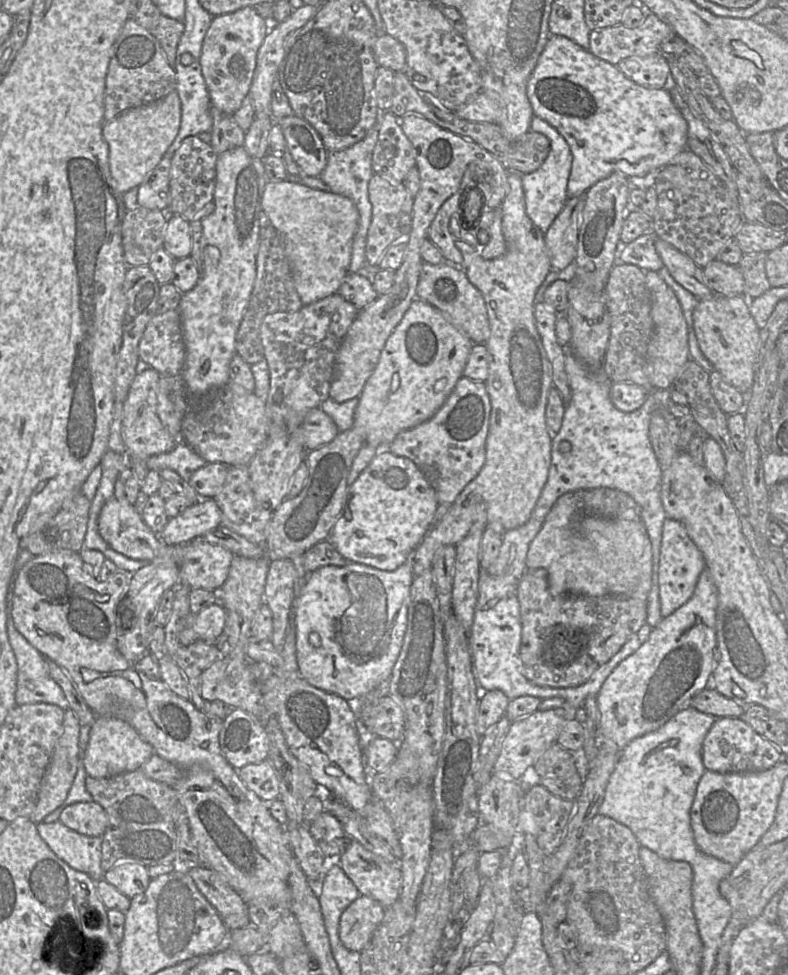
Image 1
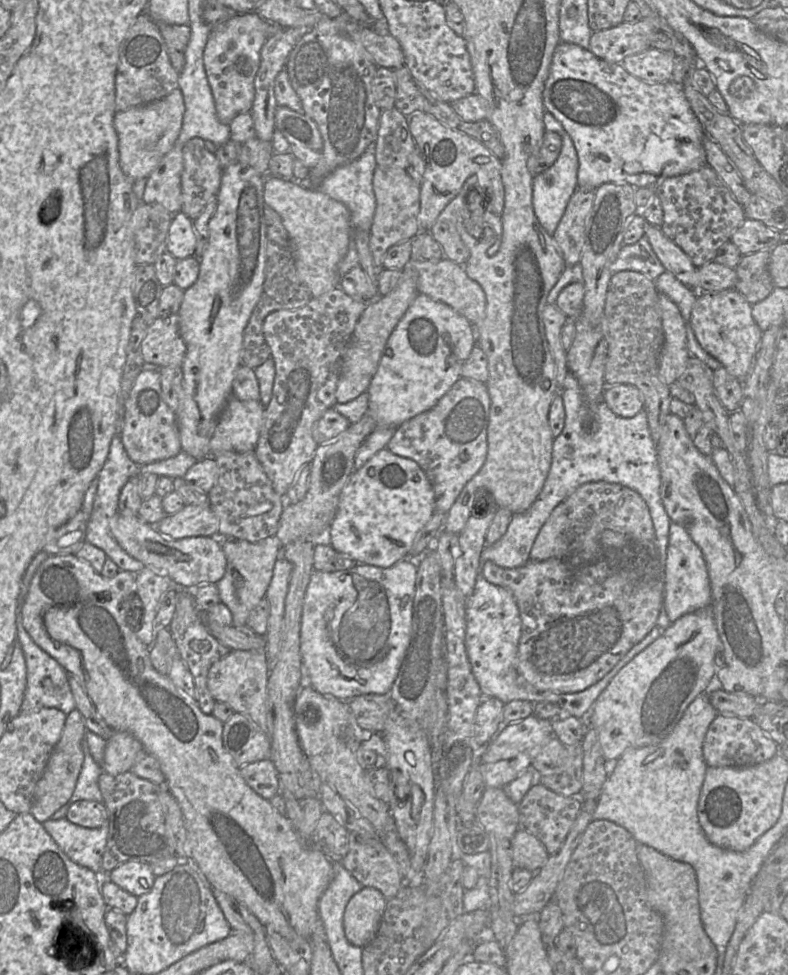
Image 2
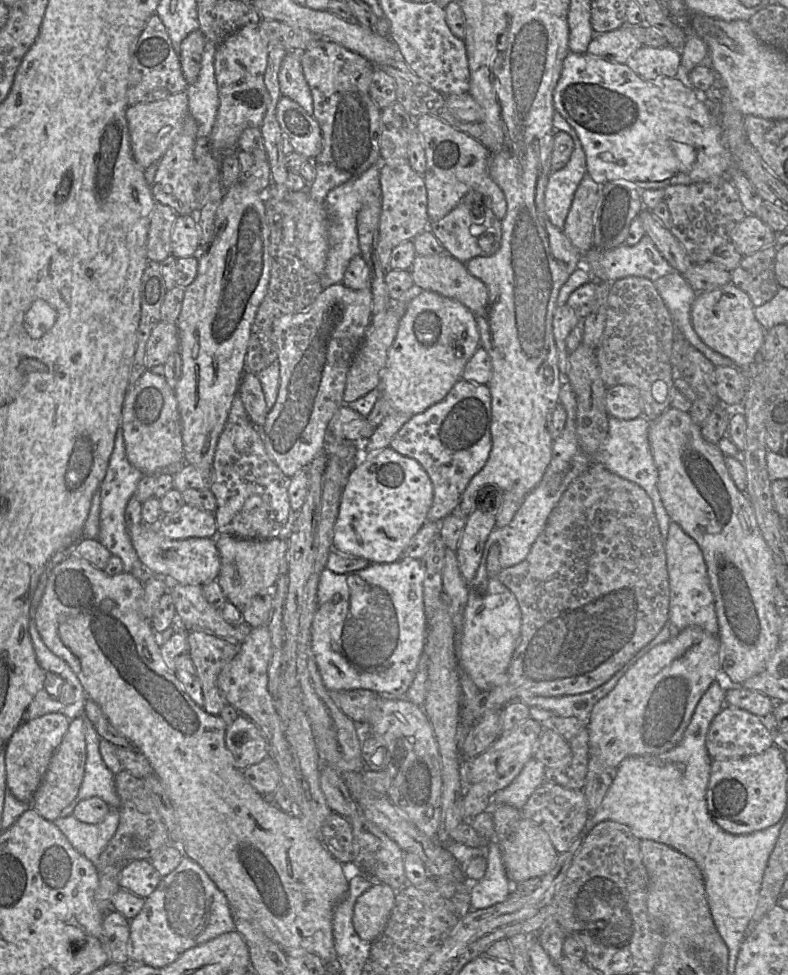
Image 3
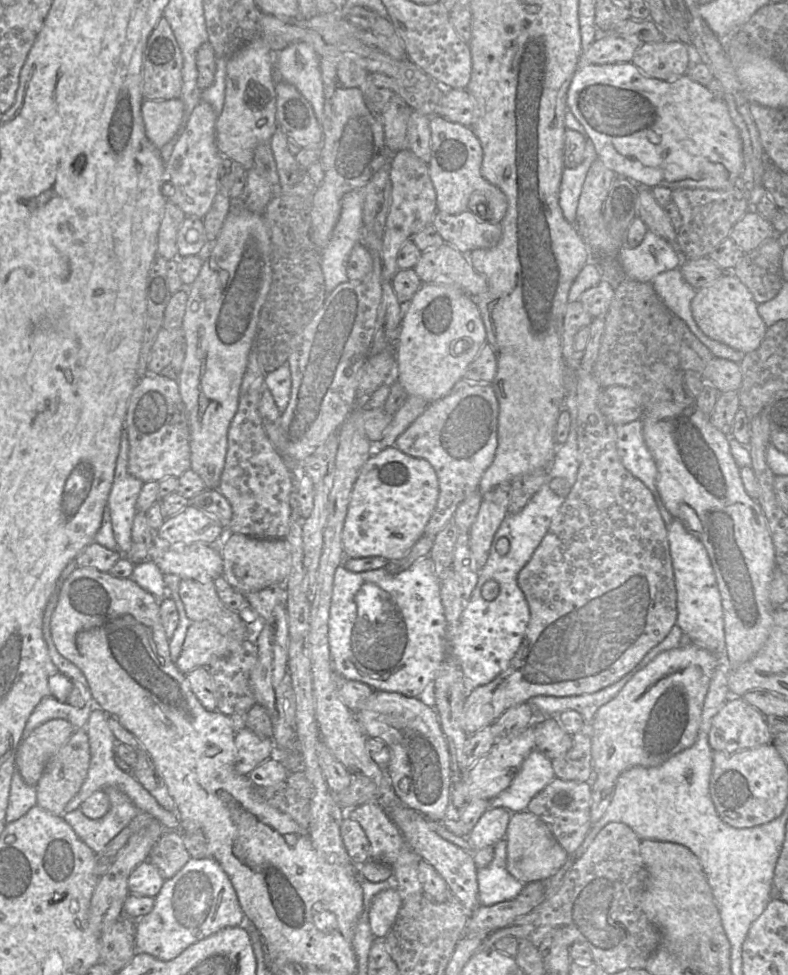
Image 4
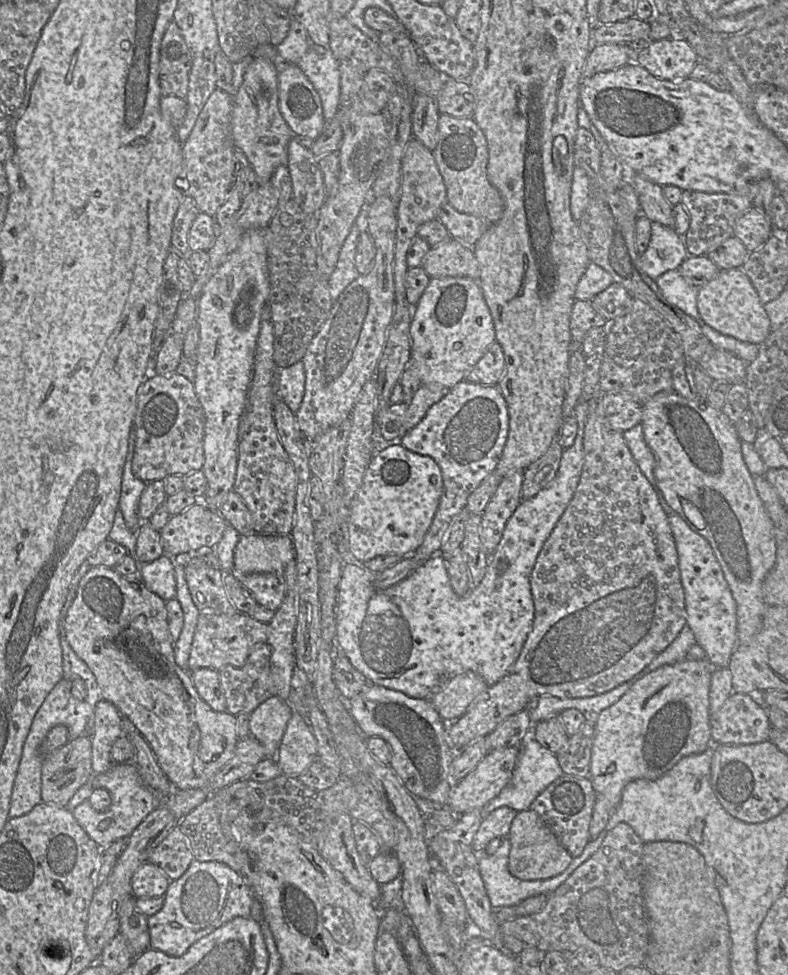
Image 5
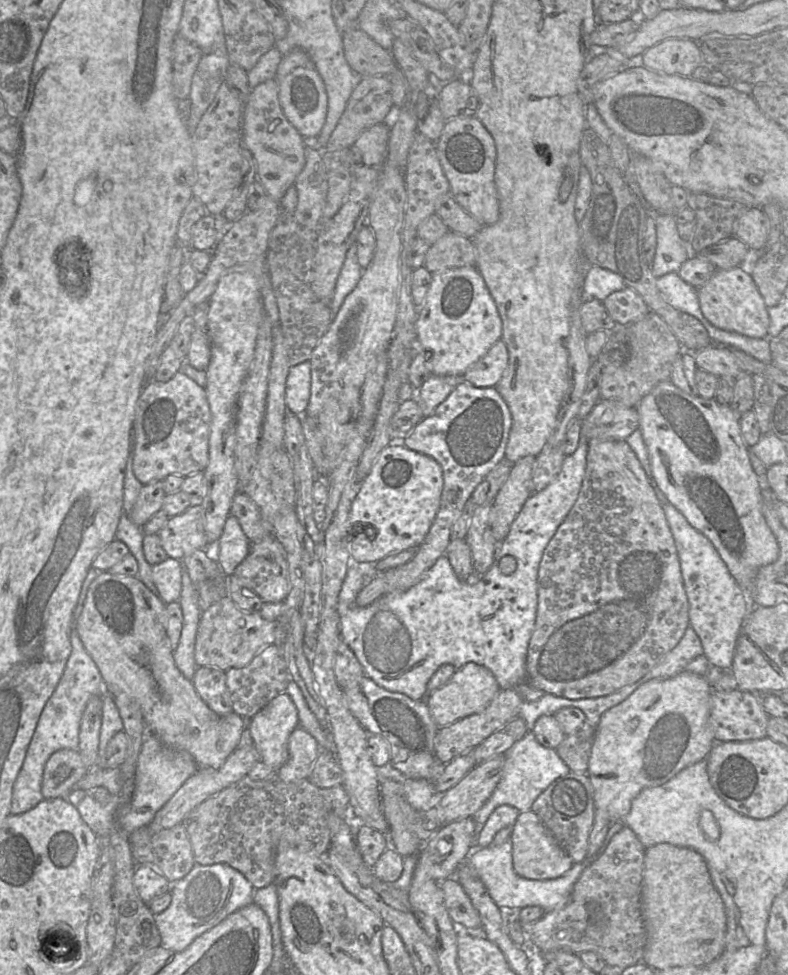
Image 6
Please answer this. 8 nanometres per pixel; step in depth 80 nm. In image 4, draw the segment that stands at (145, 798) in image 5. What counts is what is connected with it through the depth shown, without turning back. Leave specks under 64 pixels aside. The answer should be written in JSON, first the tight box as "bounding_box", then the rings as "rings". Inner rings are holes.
{"bounding_box":[62,787,140,854],"rings":[[[116,787],[103,791],[109,797],[110,807],[102,818],[89,819],[79,808],[62,815],[78,838],[95,854],[101,852],[140,812],[129,797]]]}

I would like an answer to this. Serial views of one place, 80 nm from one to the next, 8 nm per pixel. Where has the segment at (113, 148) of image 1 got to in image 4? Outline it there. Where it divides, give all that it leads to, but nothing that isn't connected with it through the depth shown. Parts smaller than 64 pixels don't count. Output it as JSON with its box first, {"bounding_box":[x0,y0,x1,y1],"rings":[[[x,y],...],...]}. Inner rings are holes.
{"bounding_box":[141,98,184,149],"rings":[[[180,98],[144,100],[141,115],[145,133],[155,147],[161,149],[183,124],[184,104]]]}

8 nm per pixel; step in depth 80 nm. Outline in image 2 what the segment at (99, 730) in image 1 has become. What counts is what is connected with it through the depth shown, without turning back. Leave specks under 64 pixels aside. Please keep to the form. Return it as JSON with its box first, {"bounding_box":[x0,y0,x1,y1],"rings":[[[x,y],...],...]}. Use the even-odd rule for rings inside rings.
{"bounding_box":[100,731,147,776],"rings":[[[116,731],[106,740],[100,766],[103,773],[116,776],[130,771],[143,754],[147,753],[134,736],[127,732]]]}

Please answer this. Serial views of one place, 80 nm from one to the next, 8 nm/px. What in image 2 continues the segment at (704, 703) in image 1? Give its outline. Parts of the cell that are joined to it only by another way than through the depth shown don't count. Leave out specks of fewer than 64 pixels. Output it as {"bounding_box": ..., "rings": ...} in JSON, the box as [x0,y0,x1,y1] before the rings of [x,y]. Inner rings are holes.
{"bounding_box":[708,689,761,718],"rings":[[[723,689],[708,693],[710,703],[718,713],[752,718],[761,700],[746,692],[727,692]]]}

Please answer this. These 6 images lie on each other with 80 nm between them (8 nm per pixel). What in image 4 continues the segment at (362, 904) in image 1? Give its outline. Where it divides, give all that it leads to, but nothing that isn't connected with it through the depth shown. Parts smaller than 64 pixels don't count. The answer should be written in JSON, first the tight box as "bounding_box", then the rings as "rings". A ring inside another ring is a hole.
{"bounding_box":[366,889,402,939],"rings":[[[395,889],[376,894],[366,909],[367,920],[374,939],[385,936],[395,923],[402,899]]]}

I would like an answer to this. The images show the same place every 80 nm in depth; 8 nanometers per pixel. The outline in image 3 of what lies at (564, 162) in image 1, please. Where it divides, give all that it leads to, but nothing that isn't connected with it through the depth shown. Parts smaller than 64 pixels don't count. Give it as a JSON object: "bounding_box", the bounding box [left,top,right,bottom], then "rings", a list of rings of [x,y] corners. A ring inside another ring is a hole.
{"bounding_box":[545,112,587,229],"rings":[[[555,112],[555,130],[568,133],[574,141],[574,148],[568,163],[561,169],[552,171],[545,190],[545,211],[551,223],[563,229],[575,192],[587,174],[586,156],[582,144],[569,123]]]}

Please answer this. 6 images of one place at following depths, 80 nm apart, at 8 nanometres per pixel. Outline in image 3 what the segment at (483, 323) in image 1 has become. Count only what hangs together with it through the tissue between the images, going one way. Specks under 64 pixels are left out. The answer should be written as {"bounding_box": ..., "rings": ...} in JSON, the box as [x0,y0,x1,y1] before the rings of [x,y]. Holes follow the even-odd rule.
{"bounding_box":[409,251,488,314],"rings":[[[445,251],[438,255],[417,255],[409,271],[415,286],[421,290],[436,292],[444,297],[457,300],[473,314],[483,312],[488,303],[486,285],[468,272],[465,263]]]}

